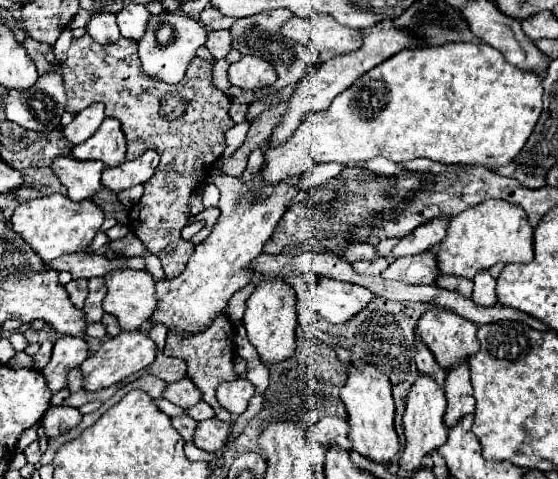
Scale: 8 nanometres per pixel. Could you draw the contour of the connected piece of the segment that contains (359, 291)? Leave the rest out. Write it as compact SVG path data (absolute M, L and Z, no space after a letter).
M320 278L312 290L312 310L332 324L342 324L356 316L374 294L358 284L336 278Z

